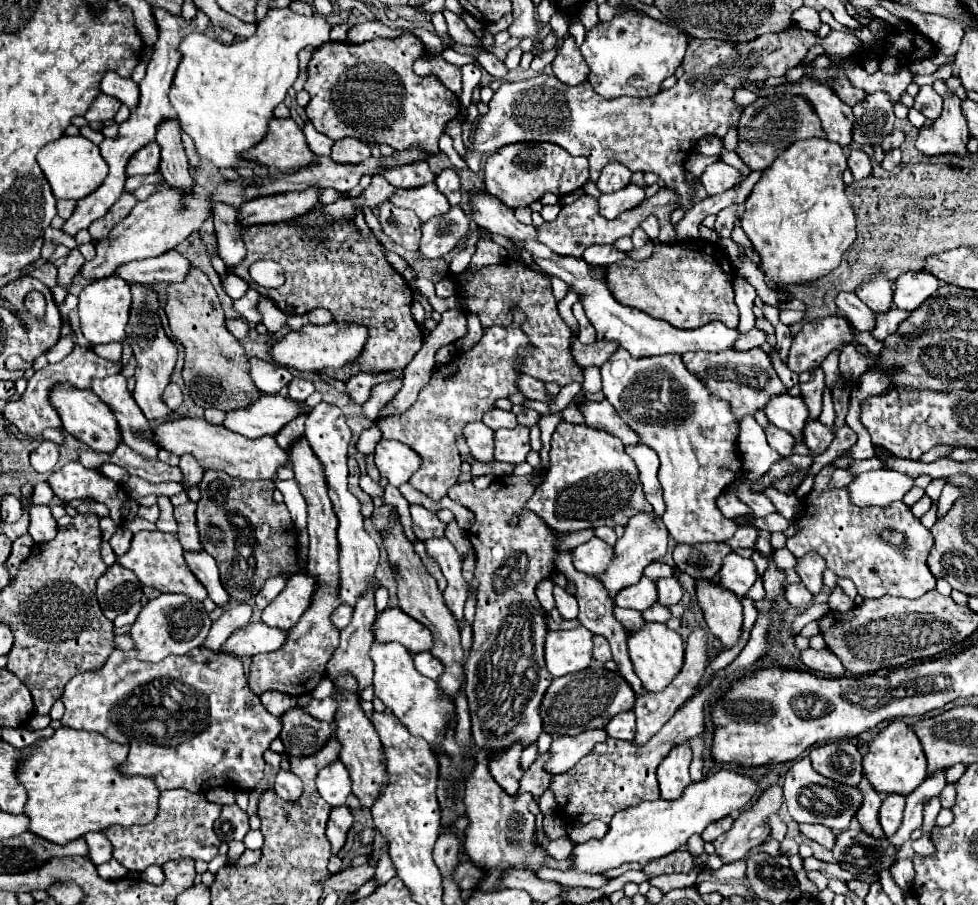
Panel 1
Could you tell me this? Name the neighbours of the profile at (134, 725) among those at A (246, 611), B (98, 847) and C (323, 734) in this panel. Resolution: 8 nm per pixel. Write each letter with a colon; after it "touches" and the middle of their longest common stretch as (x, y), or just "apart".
A: touches (209, 649)
B: apart
C: touches (281, 726)

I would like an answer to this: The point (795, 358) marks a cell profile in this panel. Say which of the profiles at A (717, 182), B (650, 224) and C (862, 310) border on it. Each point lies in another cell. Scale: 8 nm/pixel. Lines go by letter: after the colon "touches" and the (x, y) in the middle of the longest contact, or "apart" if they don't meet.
A: apart
B: apart
C: touches (846, 318)

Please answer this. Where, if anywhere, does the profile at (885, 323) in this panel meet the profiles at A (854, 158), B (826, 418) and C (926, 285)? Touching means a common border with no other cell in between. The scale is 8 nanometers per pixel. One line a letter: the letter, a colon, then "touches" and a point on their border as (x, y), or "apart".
A: apart
B: apart
C: touches (900, 308)

